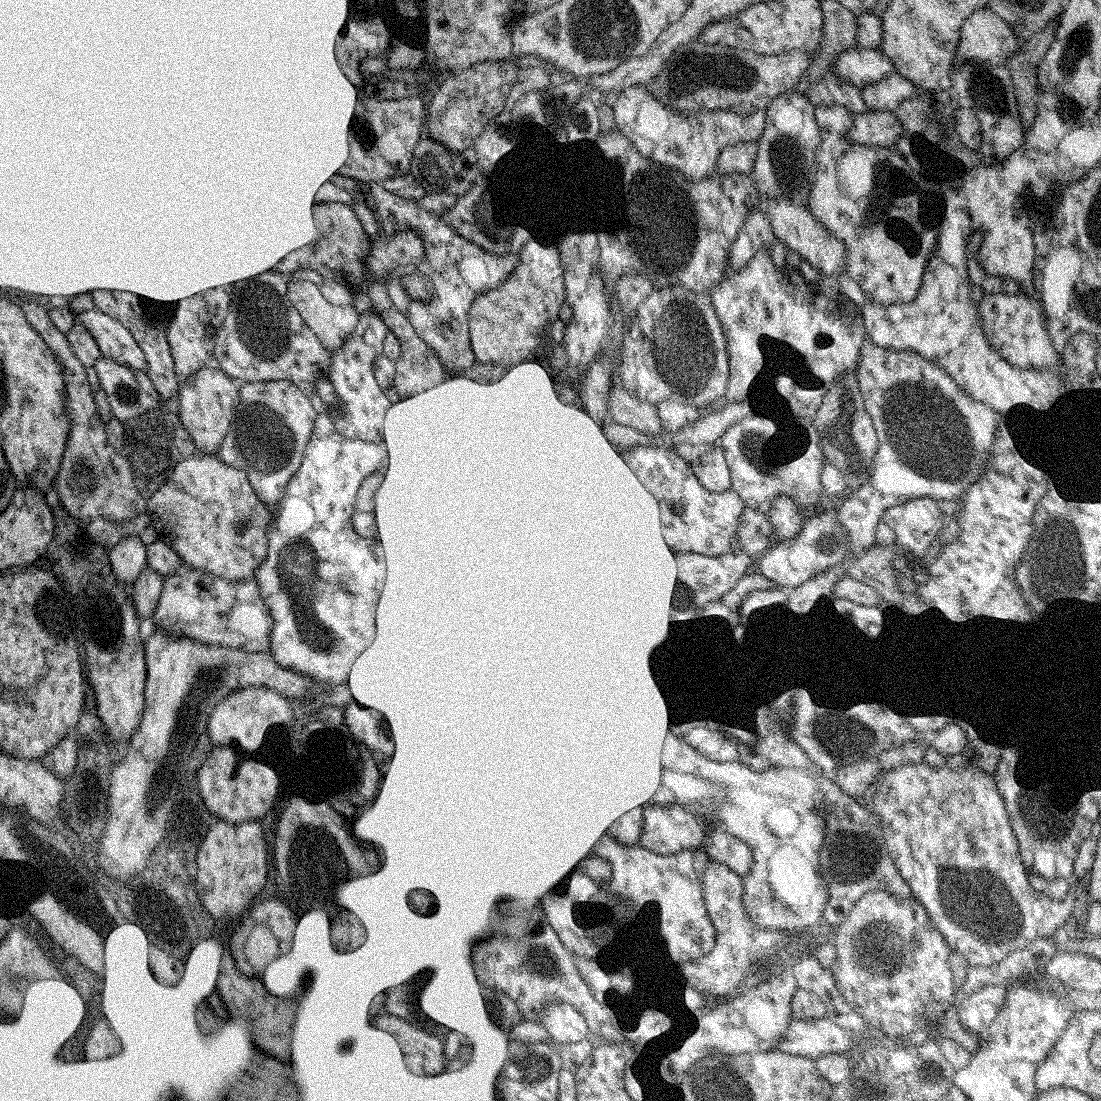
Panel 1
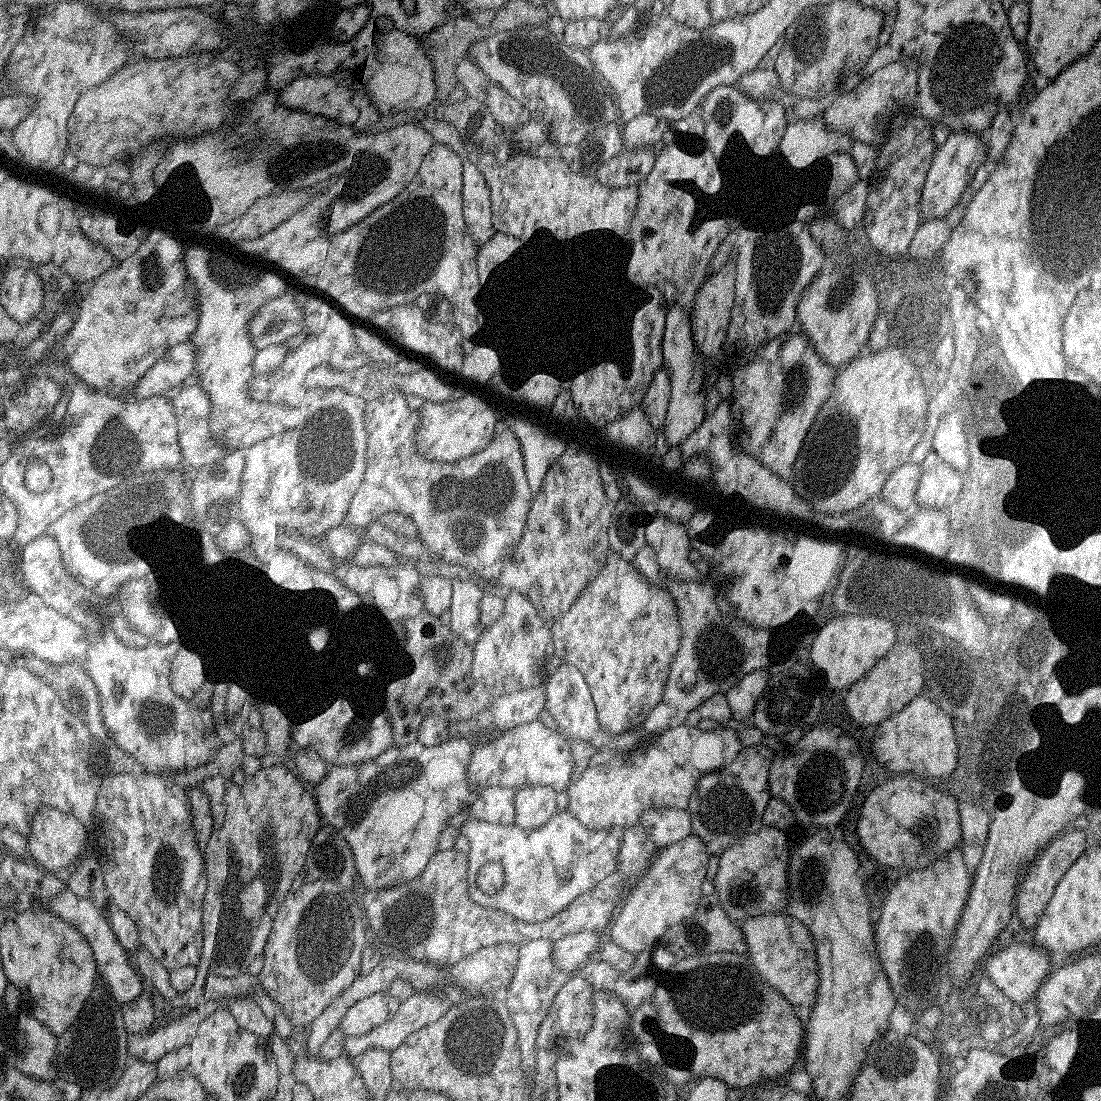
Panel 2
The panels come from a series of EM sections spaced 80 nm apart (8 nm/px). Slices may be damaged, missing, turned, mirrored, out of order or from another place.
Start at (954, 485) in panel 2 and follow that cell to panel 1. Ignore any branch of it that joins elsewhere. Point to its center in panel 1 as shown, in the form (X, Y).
(146, 594)

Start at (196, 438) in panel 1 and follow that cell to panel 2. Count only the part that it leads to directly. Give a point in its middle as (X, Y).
(841, 313)

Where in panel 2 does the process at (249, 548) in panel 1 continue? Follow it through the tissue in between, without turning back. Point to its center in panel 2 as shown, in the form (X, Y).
(869, 423)

